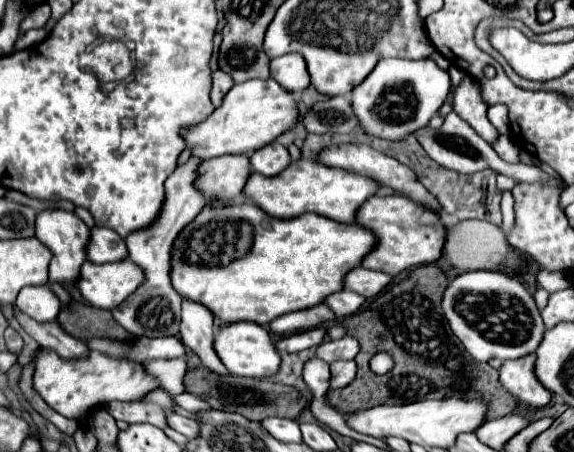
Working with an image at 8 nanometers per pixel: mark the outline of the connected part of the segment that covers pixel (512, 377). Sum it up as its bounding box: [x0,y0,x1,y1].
[499,353,551,409]

